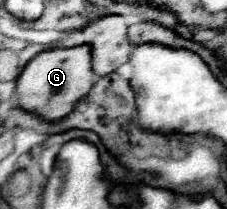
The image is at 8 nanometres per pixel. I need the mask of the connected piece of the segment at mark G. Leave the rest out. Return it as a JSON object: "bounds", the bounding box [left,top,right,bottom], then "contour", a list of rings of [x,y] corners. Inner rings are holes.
{"bounds":[17,44,97,120],"contour":[[[81,44],[73,48],[53,48],[39,52],[27,62],[21,76],[17,78],[17,98],[23,110],[37,114],[43,120],[61,120],[71,112],[75,100],[81,100],[95,84],[97,74],[91,68],[91,46]]]}

